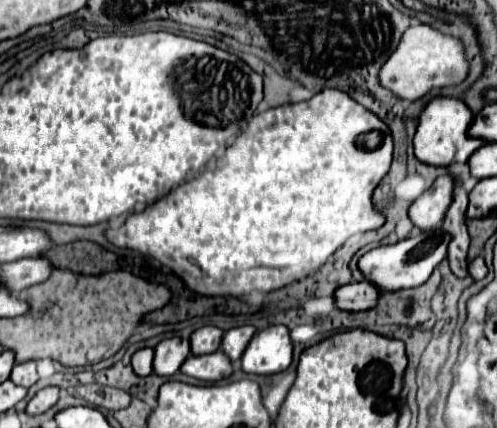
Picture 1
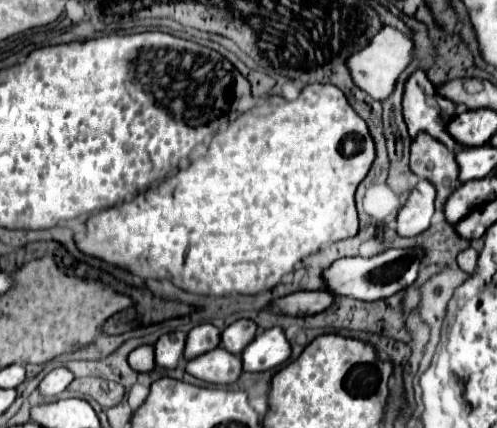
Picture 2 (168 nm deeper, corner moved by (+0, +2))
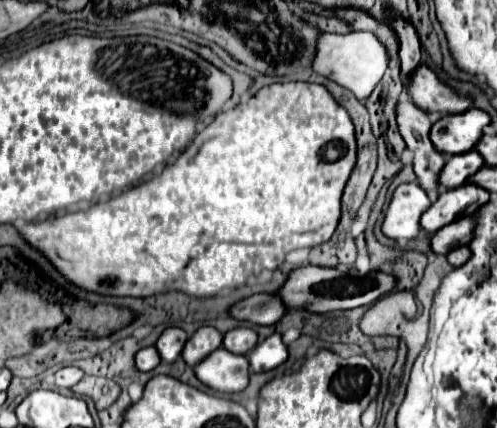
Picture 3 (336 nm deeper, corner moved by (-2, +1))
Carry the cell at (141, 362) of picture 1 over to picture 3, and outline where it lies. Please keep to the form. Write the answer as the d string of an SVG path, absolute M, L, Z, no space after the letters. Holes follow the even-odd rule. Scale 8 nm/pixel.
M149 346L149 348L143 348L137 352L135 356L135 364L141 372L151 372L153 368L157 368L161 362L159 354L157 354L157 348L155 346Z

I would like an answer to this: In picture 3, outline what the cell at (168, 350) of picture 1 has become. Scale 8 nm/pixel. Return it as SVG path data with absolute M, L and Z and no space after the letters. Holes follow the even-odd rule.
M167 328L167 330L159 336L155 348L159 350L159 354L161 354L161 358L163 358L165 362L175 362L175 360L179 358L179 354L181 354L185 342L187 342L185 330L181 330L181 328Z

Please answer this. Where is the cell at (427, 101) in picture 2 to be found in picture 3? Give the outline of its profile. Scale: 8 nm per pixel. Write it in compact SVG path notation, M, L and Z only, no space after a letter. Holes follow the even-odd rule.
M387 6L387 16L383 18L385 26L389 26L395 32L397 44L399 44L399 58L401 58L401 74L409 76L421 62L421 42L415 32L415 28L401 18L395 10Z

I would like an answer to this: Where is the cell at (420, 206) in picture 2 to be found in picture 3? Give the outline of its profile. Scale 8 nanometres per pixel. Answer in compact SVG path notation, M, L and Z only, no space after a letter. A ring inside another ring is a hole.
M411 182L399 184L385 210L381 232L391 240L411 240L421 232L419 218L431 206L425 190Z

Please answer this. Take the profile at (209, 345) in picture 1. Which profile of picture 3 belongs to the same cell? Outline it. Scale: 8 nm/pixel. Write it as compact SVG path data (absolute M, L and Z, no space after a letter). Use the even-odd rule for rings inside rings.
M203 326L187 340L181 356L189 366L195 366L203 358L207 358L213 350L217 350L221 346L221 342L223 342L223 336L215 328Z

